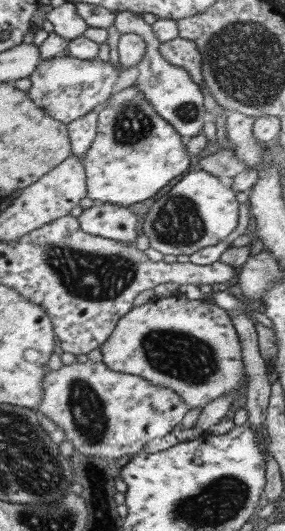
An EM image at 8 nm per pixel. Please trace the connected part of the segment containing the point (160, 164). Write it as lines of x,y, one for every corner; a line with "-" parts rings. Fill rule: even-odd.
131,85
114,93
99,112
95,143
85,154
88,198
102,204
132,206
156,196
174,178
190,168
190,153
184,136
160,116
151,100

